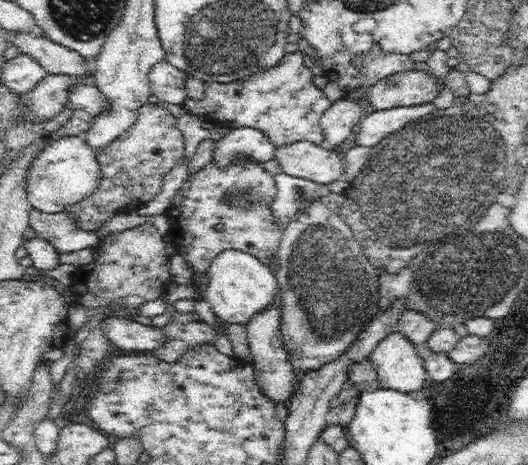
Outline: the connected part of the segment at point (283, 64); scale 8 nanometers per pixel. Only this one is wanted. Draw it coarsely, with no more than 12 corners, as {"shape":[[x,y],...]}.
{"shape":[[310,55],[230,83],[204,81],[185,110],[276,147],[324,140],[332,103]]}

